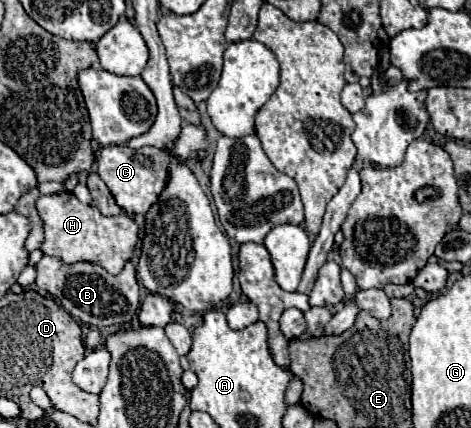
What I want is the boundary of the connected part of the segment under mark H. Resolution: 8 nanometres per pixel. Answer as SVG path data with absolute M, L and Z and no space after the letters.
M68 191L52 197L40 197L36 207L44 221L46 239L40 249L46 255L62 257L62 261L66 263L94 261L106 271L118 275L122 271L122 265L134 253L134 245L138 243L138 225L126 213L118 217L102 217L102 213L94 209L94 205L82 205Z

